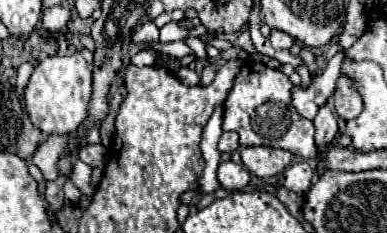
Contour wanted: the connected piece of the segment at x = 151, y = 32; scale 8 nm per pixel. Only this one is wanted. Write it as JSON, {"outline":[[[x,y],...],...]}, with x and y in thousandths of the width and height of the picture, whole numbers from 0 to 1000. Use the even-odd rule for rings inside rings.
{"outline":[[[393,86],[372,94],[346,146],[341,146],[346,180],[408,180],[408,120]]]}

